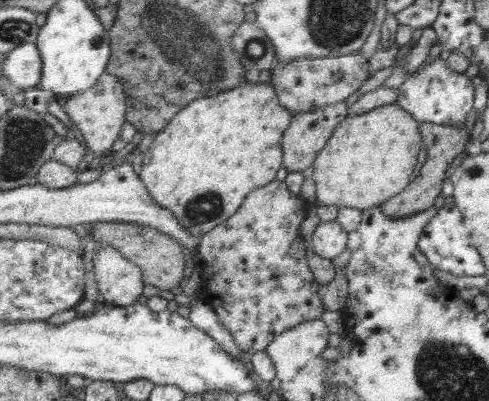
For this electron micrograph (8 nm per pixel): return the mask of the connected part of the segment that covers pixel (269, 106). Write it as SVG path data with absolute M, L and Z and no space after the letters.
M245 81L241 85L236 86L236 88L218 93L214 97L200 98L198 101L194 101L188 105L185 110L178 113L173 118L173 121L161 133L157 134L157 137L145 154L141 178L146 183L146 186L149 187L149 191L153 194L153 197L157 199L157 202L173 210L177 214L177 217L181 219L181 223L184 226L188 226L193 231L193 234L203 236L203 233L210 232L217 226L224 224L228 218L236 213L241 208L241 205L244 204L245 198L250 192L261 186L268 185L269 182L272 182L276 178L277 172L284 166L282 141L284 141L285 130L289 128L293 116L294 113L288 111L285 104L282 104L277 88L269 82L250 83Z

